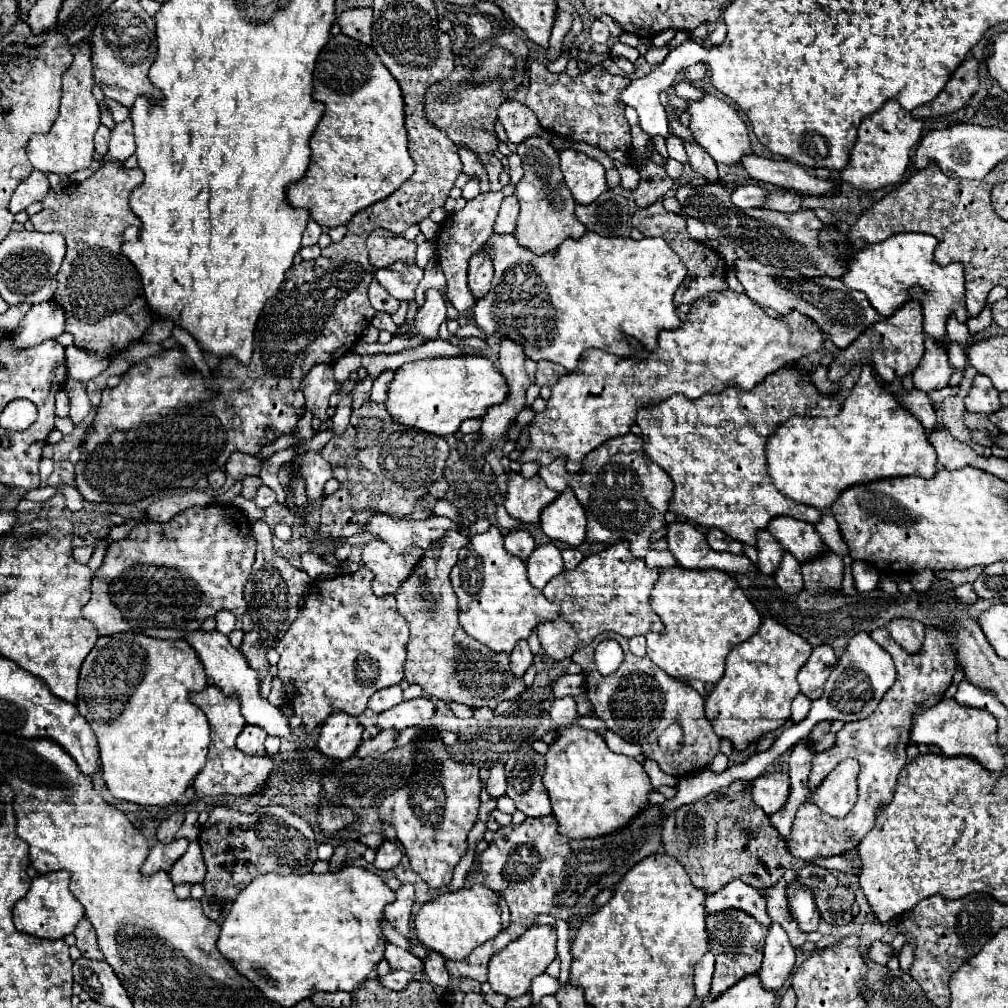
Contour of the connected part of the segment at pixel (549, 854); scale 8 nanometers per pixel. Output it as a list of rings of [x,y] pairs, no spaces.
[[[646,804],[624,828],[598,836],[592,840],[580,842],[564,838],[556,830],[556,818],[526,818],[522,824],[506,826],[496,832],[490,846],[480,854],[480,872],[472,878],[466,878],[464,886],[484,884],[494,892],[500,892],[510,906],[512,922],[500,936],[478,946],[462,962],[446,962],[446,968],[452,976],[468,976],[478,982],[486,982],[490,954],[508,946],[524,934],[530,924],[534,924],[536,914],[552,914],[554,918],[568,920],[572,916],[592,914],[592,898],[606,890],[614,888],[620,878],[642,858],[656,854],[662,848],[662,822],[664,810],[660,804]]]

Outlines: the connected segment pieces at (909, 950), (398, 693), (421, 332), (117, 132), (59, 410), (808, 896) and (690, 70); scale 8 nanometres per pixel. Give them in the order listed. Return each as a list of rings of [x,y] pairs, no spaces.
[[[913,943],[904,944],[898,959],[900,962],[900,969],[904,972],[908,972],[914,960],[914,944]]]
[[[388,686],[388,688],[382,688],[378,690],[370,700],[368,700],[368,708],[374,712],[374,714],[380,714],[396,704],[402,702],[402,688],[400,686]]]
[[[426,290],[426,302],[418,308],[410,330],[424,342],[438,338],[438,328],[446,320],[446,302],[440,290]]]
[[[128,118],[120,124],[114,124],[112,136],[110,136],[108,156],[114,158],[114,160],[124,162],[134,152],[136,152],[136,144],[134,144],[134,134],[132,134],[132,120]]]
[[[60,390],[56,394],[56,416],[66,418],[68,416],[68,410],[70,410],[70,396],[64,390]]]
[[[792,882],[786,886],[786,892],[788,892],[790,914],[792,914],[794,922],[798,924],[798,928],[802,932],[814,932],[820,922],[820,912],[814,902],[812,890],[808,886]]]
[[[698,62],[698,64],[694,64],[694,66],[688,66],[686,70],[684,70],[684,78],[688,80],[688,82],[698,82],[698,80],[702,80],[706,76],[706,64],[702,64],[702,62]]]

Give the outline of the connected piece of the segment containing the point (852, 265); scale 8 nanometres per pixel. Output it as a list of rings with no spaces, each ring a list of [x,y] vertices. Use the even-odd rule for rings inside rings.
[[[904,232],[894,234],[884,242],[870,244],[862,250],[854,250],[850,244],[846,246],[846,252],[850,252],[850,258],[846,260],[846,274],[840,278],[848,288],[860,290],[868,296],[870,304],[882,314],[890,316],[902,302],[914,298],[920,300],[923,311],[923,330],[942,342],[946,334],[946,321],[950,316],[956,316],[960,322],[968,320],[966,306],[964,306],[964,266],[962,264],[948,264],[940,266],[934,260],[938,240],[930,234],[916,234],[916,232]],[[910,286],[922,286],[924,294],[908,294]]]

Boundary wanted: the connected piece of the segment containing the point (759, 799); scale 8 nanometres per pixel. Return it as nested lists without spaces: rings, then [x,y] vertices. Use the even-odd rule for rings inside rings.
[[[782,772],[762,774],[756,780],[752,780],[752,798],[766,814],[780,810],[780,806],[788,798],[788,790],[790,790],[788,774]]]

